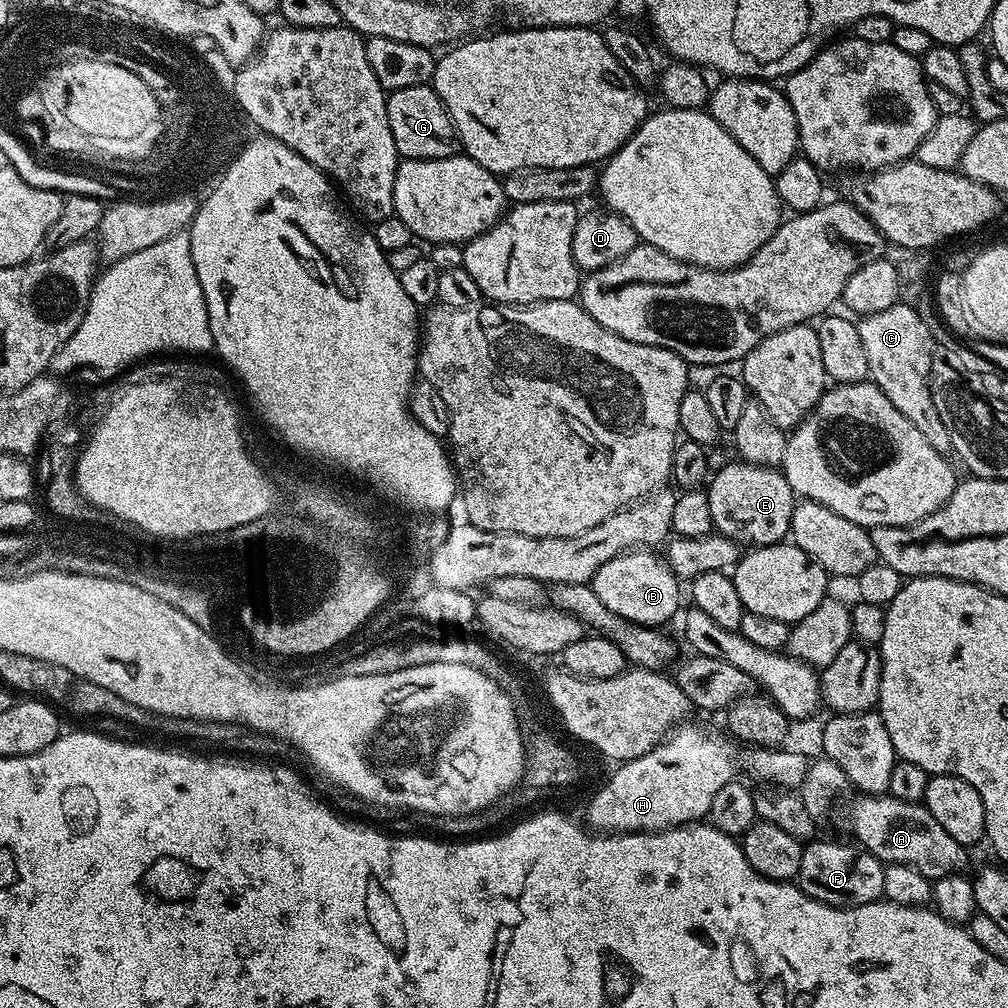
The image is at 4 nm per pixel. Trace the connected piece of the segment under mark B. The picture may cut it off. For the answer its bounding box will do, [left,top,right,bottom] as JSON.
[590,550,681,629]

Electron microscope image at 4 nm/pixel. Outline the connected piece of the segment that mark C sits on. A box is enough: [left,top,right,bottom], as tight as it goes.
[855,302,953,458]

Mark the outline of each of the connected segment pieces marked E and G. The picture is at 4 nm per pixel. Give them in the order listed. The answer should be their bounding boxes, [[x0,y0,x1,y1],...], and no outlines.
[[706,462,798,548],[387,83,461,160]]

